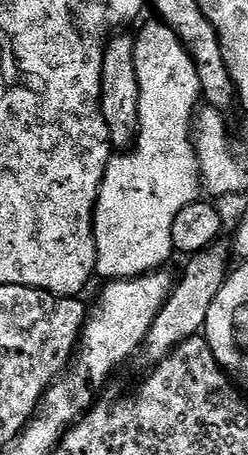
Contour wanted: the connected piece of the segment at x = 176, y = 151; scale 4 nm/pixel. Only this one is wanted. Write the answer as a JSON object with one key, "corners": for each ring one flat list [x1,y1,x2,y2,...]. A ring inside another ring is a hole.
{"corners":[[153,21,154,23,146,23,142,27,142,32,137,32,136,42,134,44,134,52,136,53,136,77,140,81,140,121,138,122,138,138,134,140,132,149,125,153,118,153,111,158,110,164,106,167,106,176,100,185,100,193,98,200,94,206,94,240,96,241,96,265,95,272,99,276,103,275,103,280,113,281,115,279,135,279,141,275,149,275,150,272,165,268,169,261,170,255,175,254,172,245,172,221,176,221,176,213,180,213,180,209,184,209,188,205,199,202,200,196,203,194,202,177,198,169,198,154,194,151,194,140,192,138,192,128,196,118,196,112,200,107,200,100,203,98,200,89,200,77,196,73,196,65,192,61,192,57,186,52,186,46,179,43,176,33,172,33,172,29,168,29,168,25,161,21]]}

